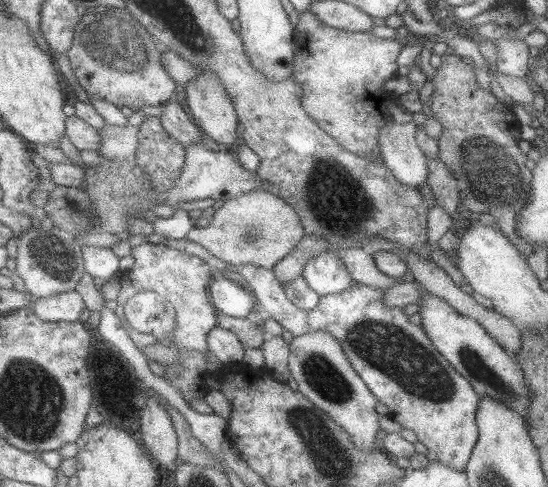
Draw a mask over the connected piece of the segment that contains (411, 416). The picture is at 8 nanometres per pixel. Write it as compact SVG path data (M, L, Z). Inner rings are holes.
M250 264L236 266L236 271L252 285L252 290L257 295L266 316L282 325L284 329L292 333L293 337L316 332L316 330L332 332L342 342L350 366L354 367L358 376L366 383L366 387L377 396L378 401L386 405L388 417L402 428L413 431L418 442L422 443L428 452L436 454L436 461L456 471L464 469L472 447L478 439L474 413L478 407L479 395L469 381L458 374L450 362L446 361L444 356L434 348L434 344L424 334L422 326L410 323L403 307L387 307L383 303L384 288L371 288L366 284L350 286L338 294L323 297L318 308L306 311L290 301L282 282L276 278L274 270Z

